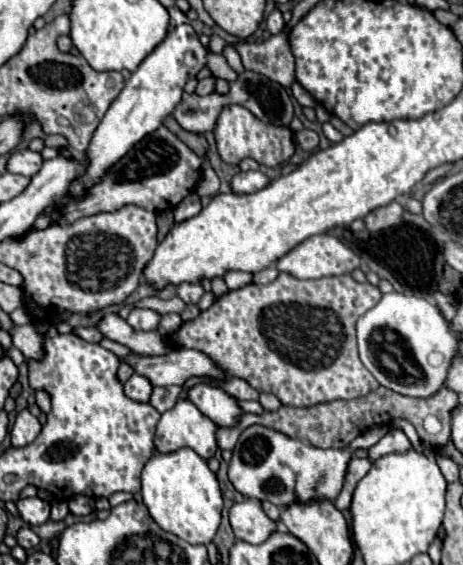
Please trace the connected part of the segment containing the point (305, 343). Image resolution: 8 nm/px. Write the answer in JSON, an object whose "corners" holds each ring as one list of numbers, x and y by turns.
{"corners":[[280,273,266,285,244,285,218,297,206,311,192,321,184,321,168,339,180,349,196,349,208,355,218,369,248,381,260,393,276,395,282,405,312,407,336,399,356,399,374,389,378,381,362,365,356,347,356,321,380,301,382,293,370,283,358,283,346,277,320,277,318,281,302,281,288,273]]}

